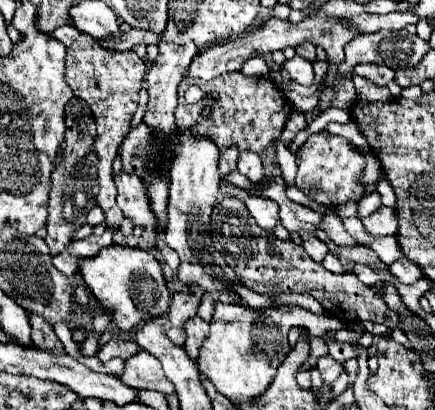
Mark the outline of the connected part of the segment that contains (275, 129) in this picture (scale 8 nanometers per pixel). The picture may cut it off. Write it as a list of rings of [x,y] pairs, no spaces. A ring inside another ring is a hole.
[[[233,72],[227,74],[225,78],[213,78],[209,82],[201,82],[199,78],[187,78],[187,82],[183,80],[179,84],[179,106],[177,106],[177,134],[181,132],[181,128],[191,128],[193,132],[201,134],[207,132],[209,138],[221,146],[221,152],[225,152],[229,146],[237,146],[241,152],[243,150],[251,150],[257,154],[265,154],[269,150],[269,146],[281,138],[281,130],[285,126],[285,120],[291,112],[289,102],[283,98],[281,90],[275,86],[273,80],[269,78],[261,78],[261,76],[245,76],[241,72]],[[195,84],[201,90],[209,92],[209,90],[217,90],[219,92],[219,100],[209,100],[207,96],[203,96],[197,104],[189,104],[185,100],[185,90]],[[209,108],[211,114],[207,118],[201,116],[201,110]]]

